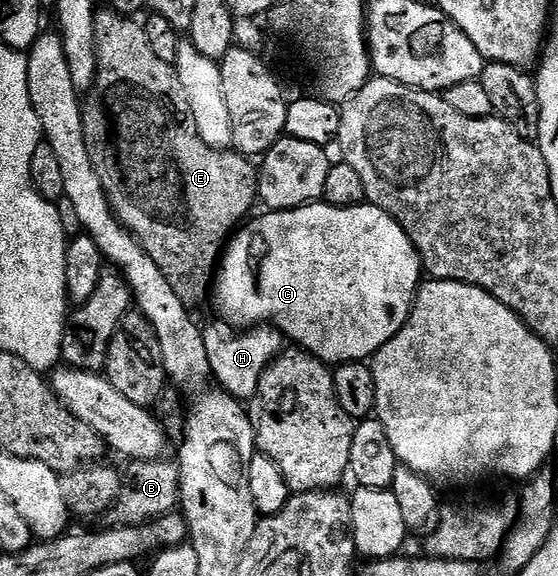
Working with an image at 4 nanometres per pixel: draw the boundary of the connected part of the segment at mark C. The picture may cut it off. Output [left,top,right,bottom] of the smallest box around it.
[213,202,421,366]

